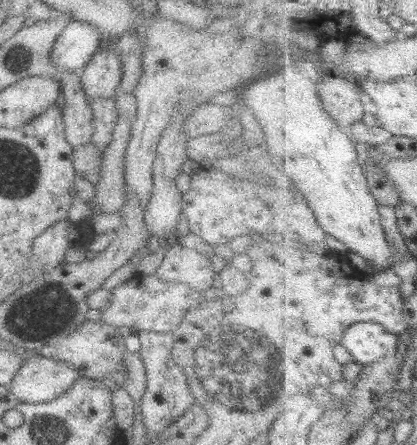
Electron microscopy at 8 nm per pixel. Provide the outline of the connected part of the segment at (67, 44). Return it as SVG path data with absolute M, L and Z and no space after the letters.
M70 22L54 41L52 62L62 71L81 72L100 47L100 33L94 25Z

